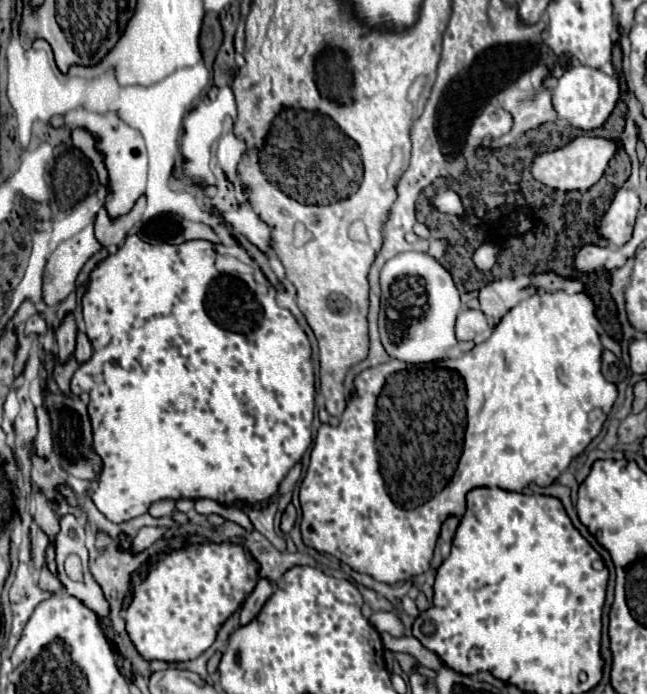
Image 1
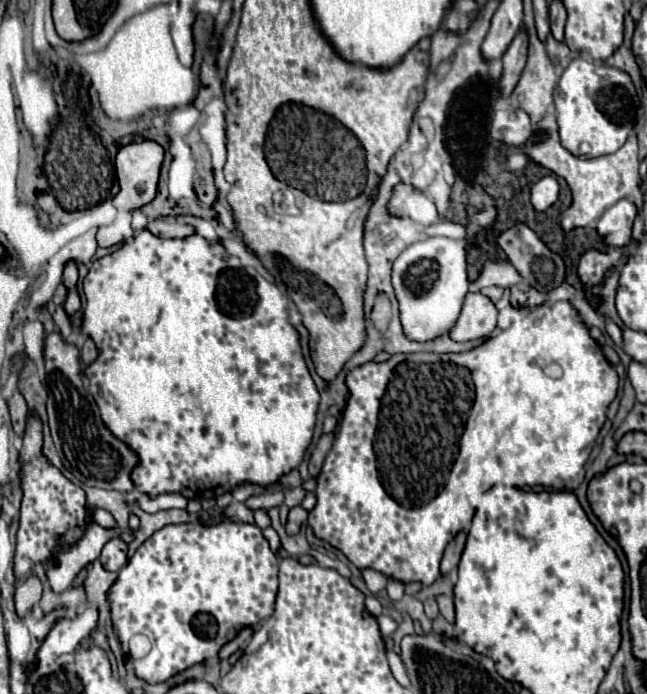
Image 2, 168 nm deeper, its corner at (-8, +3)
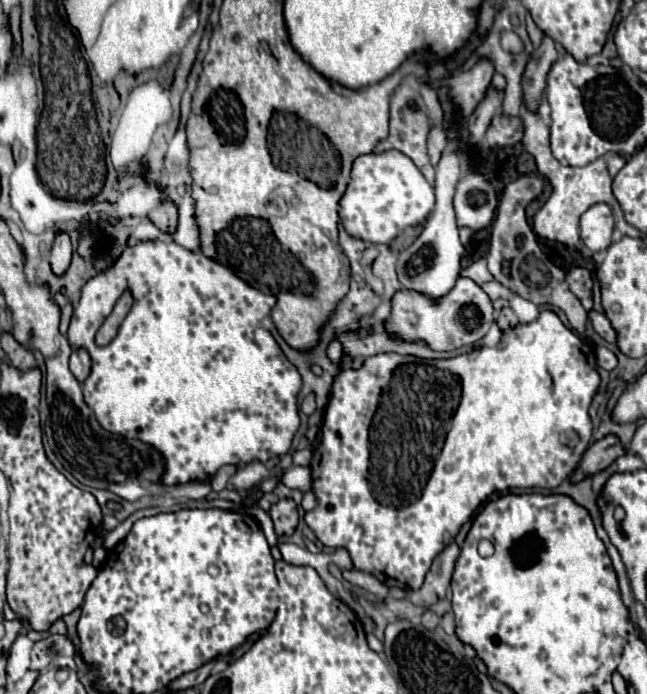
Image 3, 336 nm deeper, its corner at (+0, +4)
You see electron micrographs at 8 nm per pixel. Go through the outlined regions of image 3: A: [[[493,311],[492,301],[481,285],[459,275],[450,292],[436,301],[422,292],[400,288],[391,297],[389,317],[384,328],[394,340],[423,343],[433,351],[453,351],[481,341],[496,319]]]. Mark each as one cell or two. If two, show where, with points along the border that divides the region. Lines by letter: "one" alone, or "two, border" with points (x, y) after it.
A: one

